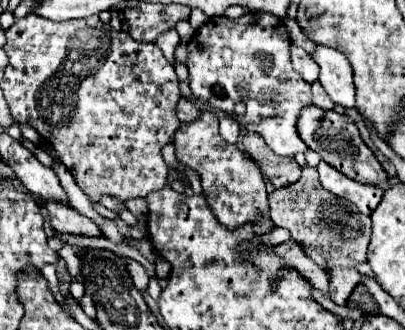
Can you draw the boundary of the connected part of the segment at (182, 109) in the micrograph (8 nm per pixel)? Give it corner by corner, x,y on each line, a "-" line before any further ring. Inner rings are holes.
181,97
179,103
177,103
177,117
179,117
179,121
189,123
189,121
193,121
193,119
199,117
199,109
197,109
197,105
193,101

